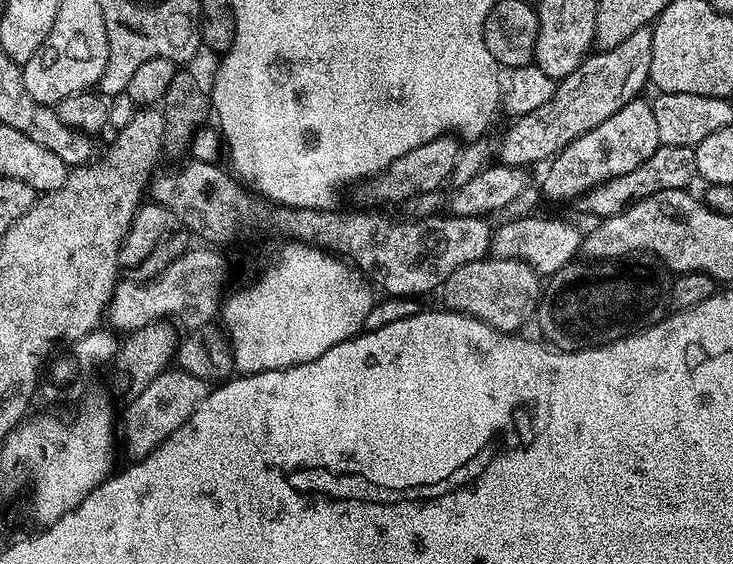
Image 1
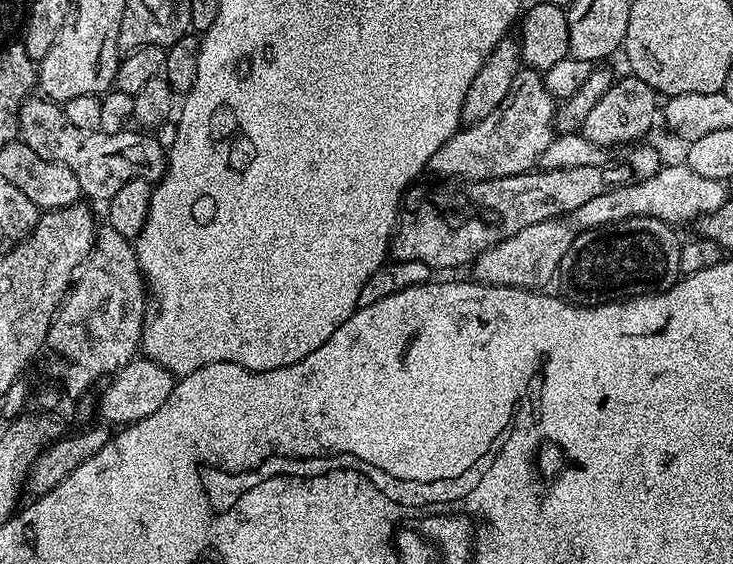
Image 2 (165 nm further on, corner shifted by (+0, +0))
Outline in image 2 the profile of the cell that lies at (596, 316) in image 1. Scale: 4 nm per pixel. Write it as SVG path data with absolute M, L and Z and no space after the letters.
M635 216L615 226L573 235L570 250L566 250L566 258L560 263L559 291L571 303L593 308L670 290L681 279L678 254L682 240L676 237L676 232L673 225L658 218Z

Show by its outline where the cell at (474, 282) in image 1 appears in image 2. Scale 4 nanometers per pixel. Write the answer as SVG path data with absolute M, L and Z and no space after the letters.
M557 218L546 222L525 224L513 236L504 236L487 248L471 265L471 275L479 283L506 288L530 288L544 290L548 283L557 279L562 258L570 250L574 228L571 223Z

